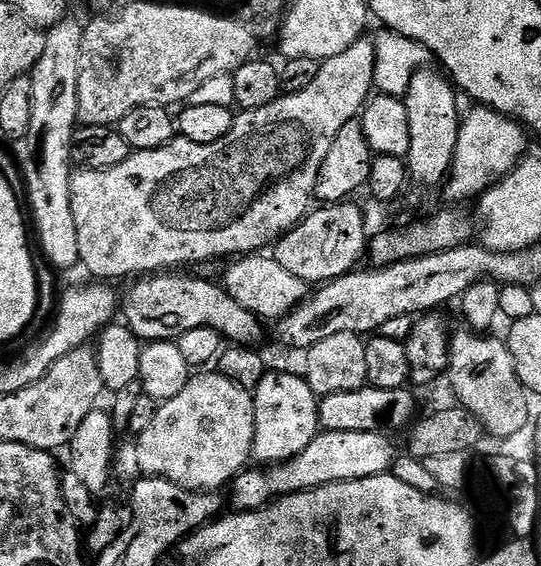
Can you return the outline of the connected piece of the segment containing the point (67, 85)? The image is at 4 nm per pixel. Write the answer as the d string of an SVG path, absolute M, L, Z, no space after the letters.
M64 17L46 32L45 49L30 72L33 85L32 116L24 136L23 175L37 225L37 233L46 257L61 271L80 262L76 221L73 220L71 176L73 174L72 137L77 130L79 102L79 62L83 59L82 22Z

